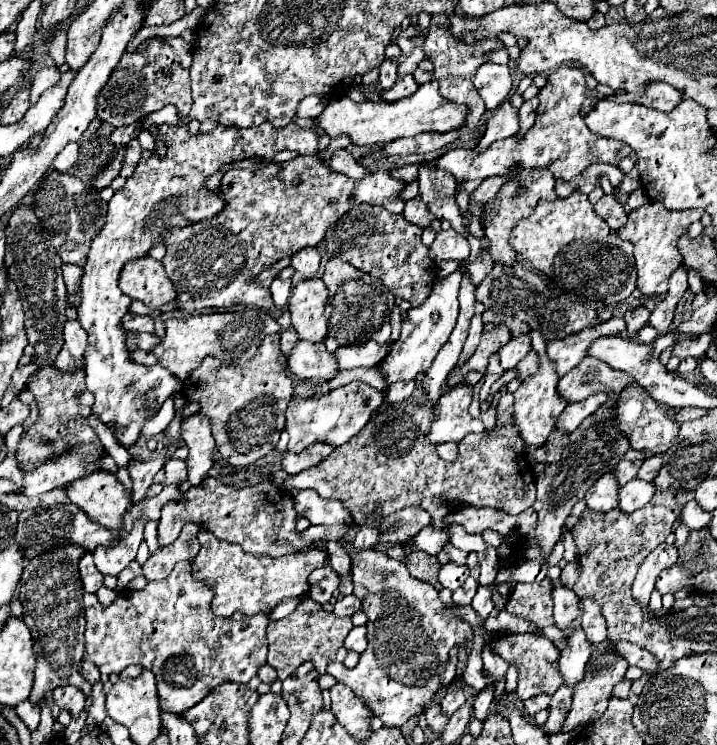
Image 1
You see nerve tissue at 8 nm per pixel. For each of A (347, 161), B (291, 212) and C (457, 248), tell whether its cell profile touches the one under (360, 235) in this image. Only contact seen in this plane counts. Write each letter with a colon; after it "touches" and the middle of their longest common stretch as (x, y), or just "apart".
A: apart
B: touches (346, 213)
C: touches (431, 258)

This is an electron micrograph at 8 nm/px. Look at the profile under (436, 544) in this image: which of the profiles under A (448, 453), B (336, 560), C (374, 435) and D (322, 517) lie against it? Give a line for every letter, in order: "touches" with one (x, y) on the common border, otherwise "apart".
A: apart
B: apart
C: touches (436, 528)
D: apart

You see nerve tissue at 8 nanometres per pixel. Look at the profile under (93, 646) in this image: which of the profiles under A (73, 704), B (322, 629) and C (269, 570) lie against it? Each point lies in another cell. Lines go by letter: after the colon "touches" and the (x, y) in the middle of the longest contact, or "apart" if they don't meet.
A: apart
B: touches (267, 642)
C: touches (212, 599)

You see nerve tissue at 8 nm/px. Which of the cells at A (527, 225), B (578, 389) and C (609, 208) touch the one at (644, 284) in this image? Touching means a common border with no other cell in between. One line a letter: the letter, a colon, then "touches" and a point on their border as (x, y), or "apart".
A: touches (632, 253)
B: apart
C: touches (624, 224)

